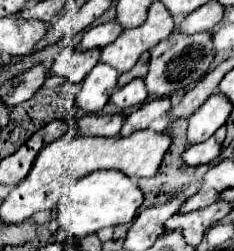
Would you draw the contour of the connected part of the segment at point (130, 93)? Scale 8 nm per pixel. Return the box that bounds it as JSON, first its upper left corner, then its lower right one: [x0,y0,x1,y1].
[110,79,148,111]

